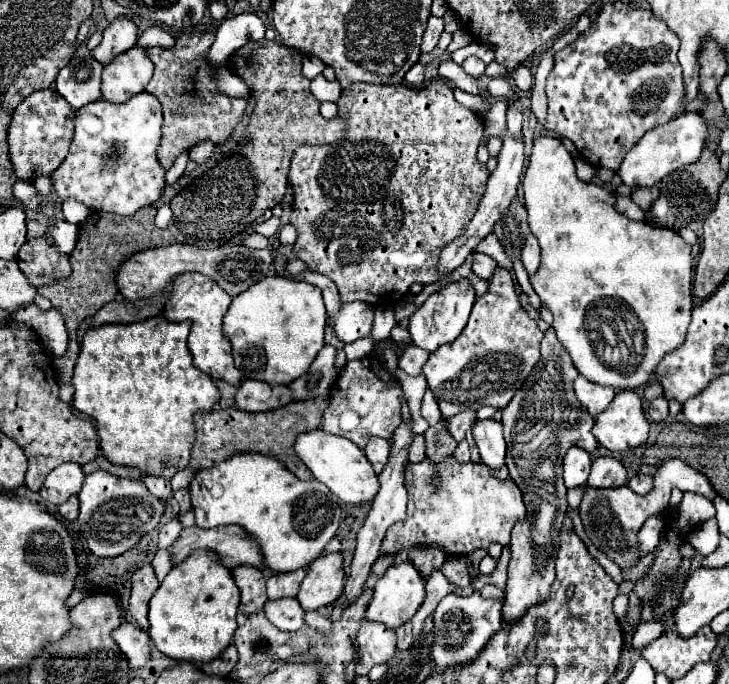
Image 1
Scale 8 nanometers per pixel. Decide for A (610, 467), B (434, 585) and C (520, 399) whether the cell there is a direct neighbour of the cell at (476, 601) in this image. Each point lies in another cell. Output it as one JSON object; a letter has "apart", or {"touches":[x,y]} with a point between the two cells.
{"A":"apart","B":{"touches":[439,602]},"C":{"touches":[501,610]}}

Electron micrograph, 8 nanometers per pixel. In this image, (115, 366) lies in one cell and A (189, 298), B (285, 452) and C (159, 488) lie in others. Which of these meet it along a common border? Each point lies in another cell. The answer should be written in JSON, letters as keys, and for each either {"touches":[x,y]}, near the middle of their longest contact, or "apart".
{"A":{"touches":[188,348]},"B":{"touches":[195,430]},"C":{"touches":[160,477]}}

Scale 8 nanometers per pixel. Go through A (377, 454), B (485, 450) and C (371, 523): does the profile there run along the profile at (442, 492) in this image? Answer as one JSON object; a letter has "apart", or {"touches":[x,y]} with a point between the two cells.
{"A":"apart","B":{"touches":[487,467]},"C":{"touches":[406,508]}}

